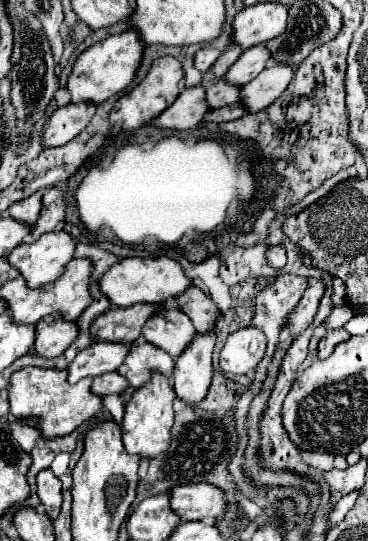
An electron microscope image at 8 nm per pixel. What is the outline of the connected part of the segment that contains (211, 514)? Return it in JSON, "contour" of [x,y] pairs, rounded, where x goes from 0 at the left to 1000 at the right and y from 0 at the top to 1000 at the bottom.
{"contour":[[[565,889],[473,900],[462,933],[500,963],[587,963],[620,945],[609,908],[587,896],[565,896]]]}

